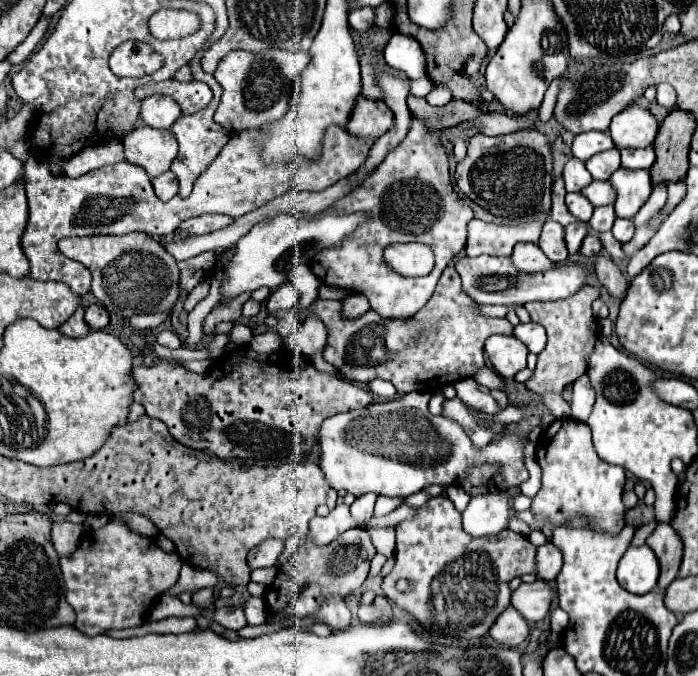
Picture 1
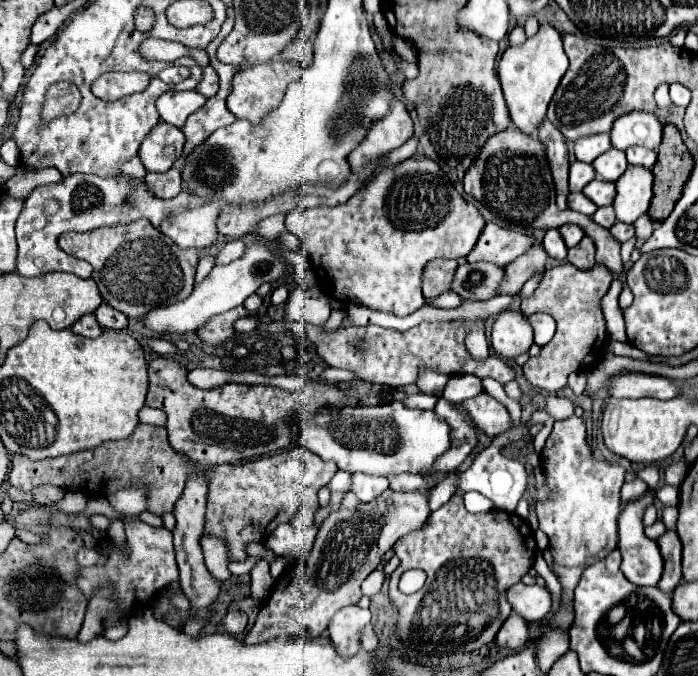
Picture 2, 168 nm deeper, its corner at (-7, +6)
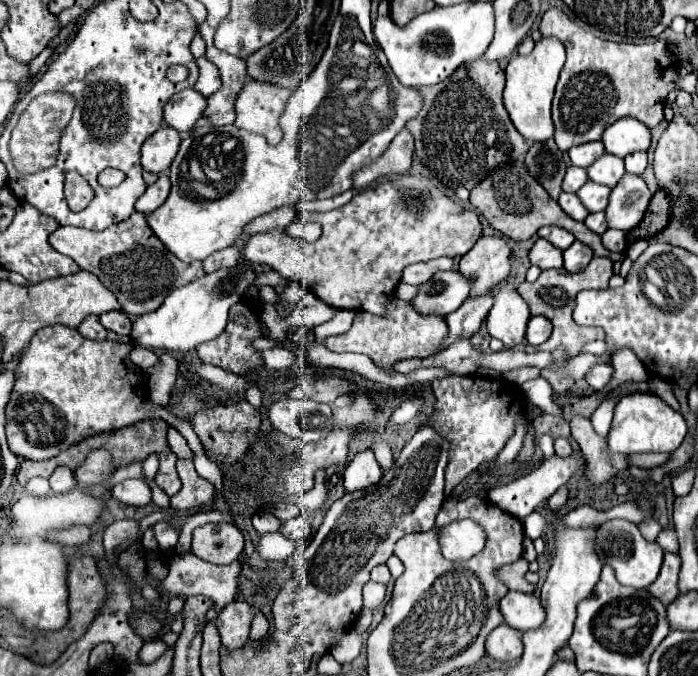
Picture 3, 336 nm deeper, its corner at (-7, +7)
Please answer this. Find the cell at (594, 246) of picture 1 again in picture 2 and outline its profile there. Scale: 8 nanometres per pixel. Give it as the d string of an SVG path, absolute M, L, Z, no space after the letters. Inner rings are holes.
M583 236L583 240L567 252L567 260L579 270L589 270L595 264L595 244L591 244L591 238Z

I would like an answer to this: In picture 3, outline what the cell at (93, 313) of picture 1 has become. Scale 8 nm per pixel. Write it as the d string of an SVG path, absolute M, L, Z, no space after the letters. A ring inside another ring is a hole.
M109 311L99 315L101 323L105 329L115 331L117 335L129 335L131 333L131 319L127 317L125 311Z

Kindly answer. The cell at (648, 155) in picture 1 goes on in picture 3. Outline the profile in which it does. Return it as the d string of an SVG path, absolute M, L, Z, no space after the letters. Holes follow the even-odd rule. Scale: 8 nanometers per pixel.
M635 151L631 155L625 157L625 169L627 173L635 173L635 175L643 175L647 167L647 151Z

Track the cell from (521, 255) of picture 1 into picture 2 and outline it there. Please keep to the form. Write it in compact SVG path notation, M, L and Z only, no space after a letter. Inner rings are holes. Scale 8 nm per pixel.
M533 246L527 254L519 256L519 260L511 262L505 268L505 278L501 280L497 288L497 296L519 294L521 286L539 270L545 270L547 266L547 252L543 252L543 246Z

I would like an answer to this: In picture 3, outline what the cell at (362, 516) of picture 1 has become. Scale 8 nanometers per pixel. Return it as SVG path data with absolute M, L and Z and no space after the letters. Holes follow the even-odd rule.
M361 451L347 465L347 469L343 473L343 487L347 493L353 493L359 489L377 485L381 477L383 477L383 471L381 471L379 463L375 461L373 451Z

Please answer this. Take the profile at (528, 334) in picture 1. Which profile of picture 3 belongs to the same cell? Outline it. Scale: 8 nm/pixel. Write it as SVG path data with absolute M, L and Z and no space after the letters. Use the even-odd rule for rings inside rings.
M531 317L527 323L527 343L531 345L541 345L543 341L547 341L551 337L551 321L547 317Z

